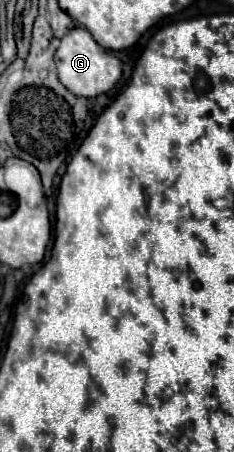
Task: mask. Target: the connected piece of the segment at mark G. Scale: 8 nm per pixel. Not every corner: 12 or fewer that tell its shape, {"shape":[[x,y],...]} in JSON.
{"shape":[[85,27],[55,51],[59,81],[79,97],[107,93],[121,61]]}

